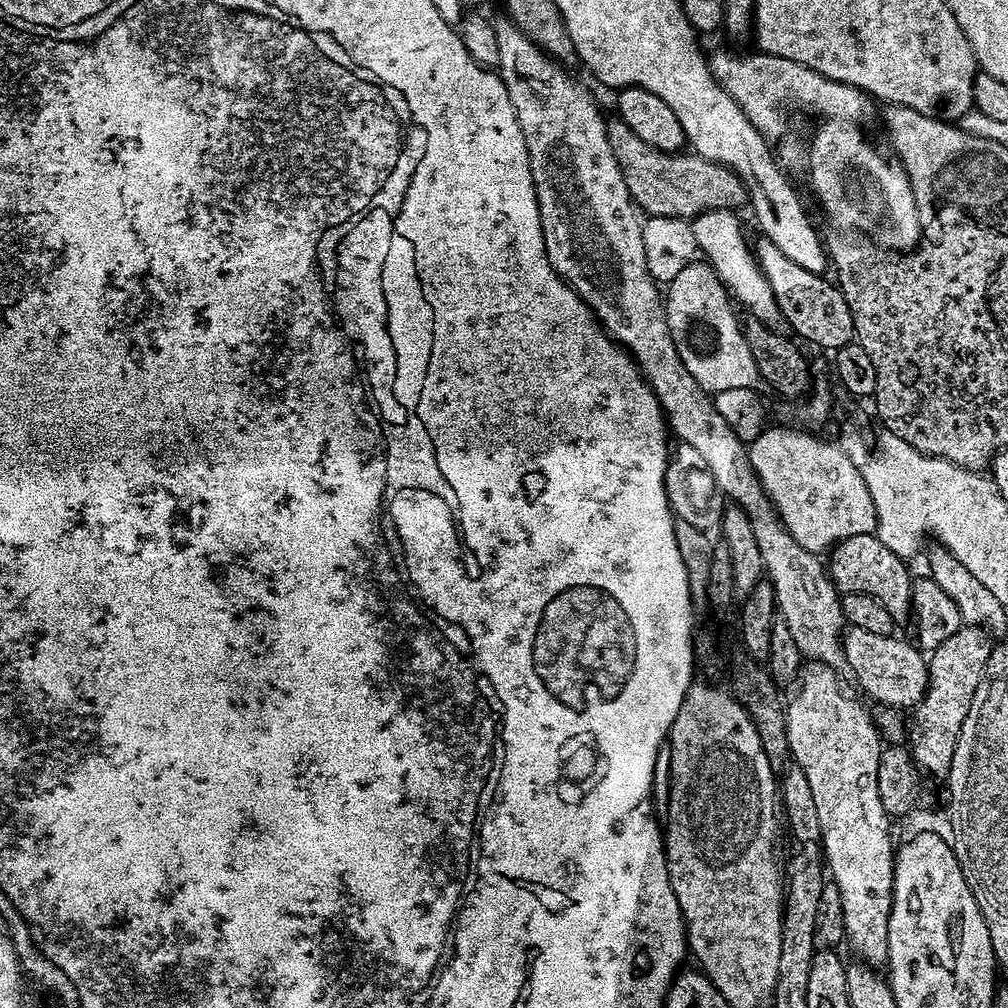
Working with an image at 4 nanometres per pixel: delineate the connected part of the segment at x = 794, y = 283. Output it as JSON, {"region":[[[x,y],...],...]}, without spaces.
{"region":[[[763,238],[757,241],[754,244],[756,261],[762,274],[766,276],[766,282],[770,282],[770,290],[774,290],[783,323],[789,324],[793,328],[791,331],[801,341],[809,340],[820,348],[835,350],[853,343],[856,339],[854,318],[839,287],[827,275],[811,272],[795,262],[790,262],[790,258],[786,258],[786,254],[782,254],[782,250],[774,246],[774,242]]]}

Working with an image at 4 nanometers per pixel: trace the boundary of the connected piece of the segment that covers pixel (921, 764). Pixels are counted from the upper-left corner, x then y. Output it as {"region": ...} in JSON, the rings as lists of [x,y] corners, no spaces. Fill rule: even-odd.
{"region":[[[961,626],[958,634],[946,638],[942,646],[931,649],[927,657],[928,689],[911,713],[912,725],[908,728],[906,744],[913,763],[928,776],[947,777],[962,722],[966,722],[966,714],[970,714],[974,690],[978,690],[978,682],[982,682],[986,662],[994,647],[993,641],[988,639],[989,633],[979,626]]]}

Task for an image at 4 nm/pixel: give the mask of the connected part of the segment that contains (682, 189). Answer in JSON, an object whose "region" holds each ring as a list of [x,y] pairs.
{"region":[[[619,118],[609,119],[608,141],[610,150],[626,178],[626,186],[641,213],[662,218],[692,220],[703,212],[740,207],[749,203],[748,191],[736,173],[726,166],[701,160],[695,154],[673,154],[654,149],[630,130]]]}

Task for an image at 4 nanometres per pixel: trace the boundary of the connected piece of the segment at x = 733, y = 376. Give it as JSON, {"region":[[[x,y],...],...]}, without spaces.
{"region":[[[703,259],[693,260],[692,263],[686,265],[680,271],[678,278],[674,278],[666,285],[664,313],[673,336],[683,338],[692,323],[705,324],[712,331],[712,340],[716,345],[709,352],[696,352],[693,356],[689,355],[687,357],[688,369],[694,377],[694,382],[698,382],[698,386],[702,386],[702,390],[706,390],[709,394],[715,394],[722,390],[746,390],[747,388],[760,390],[765,387],[762,374],[758,374],[758,366],[754,363],[754,357],[750,355],[750,346],[746,346],[744,325],[741,317],[736,317],[736,310],[738,311],[737,305],[734,303],[728,289],[724,287],[711,264]]]}

